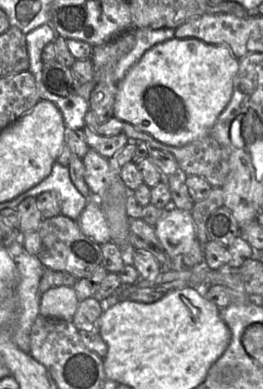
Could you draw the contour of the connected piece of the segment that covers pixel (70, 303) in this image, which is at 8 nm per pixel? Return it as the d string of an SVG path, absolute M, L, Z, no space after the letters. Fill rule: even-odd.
M52 286L40 296L39 314L59 320L72 320L79 299L72 287Z

